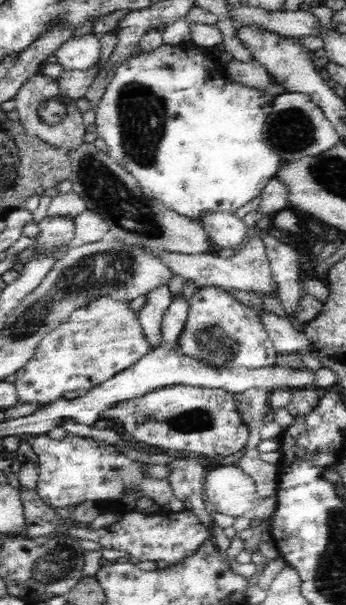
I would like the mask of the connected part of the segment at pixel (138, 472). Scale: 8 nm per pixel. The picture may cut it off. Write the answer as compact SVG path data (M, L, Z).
M18 434L17 437L25 438L38 456L37 493L52 508L76 506L84 500L93 500L100 505L104 502L119 502L128 490L135 490L138 499L144 496L150 498L162 509L175 498L170 482L166 479L151 480L145 474L148 464L134 462L111 443L72 434L60 440L46 434Z

